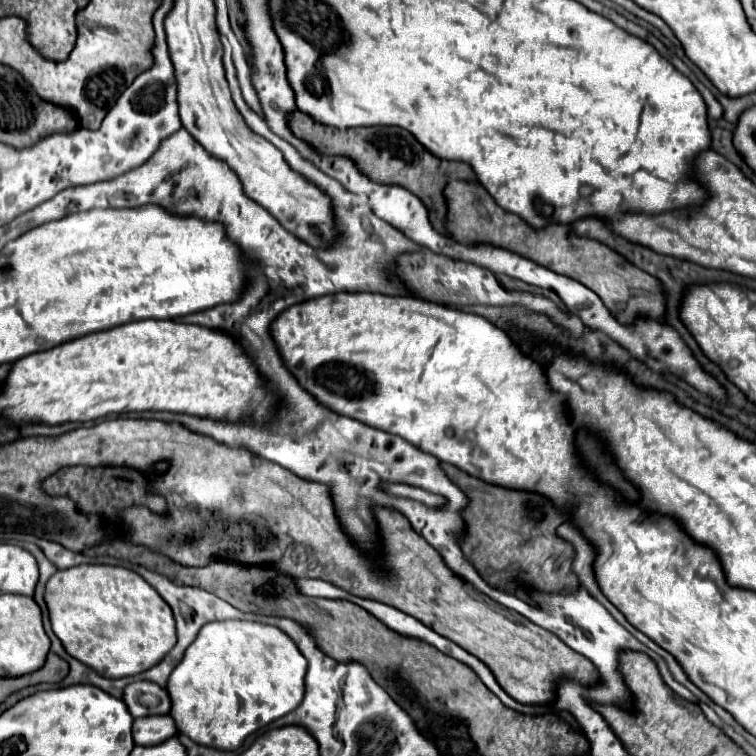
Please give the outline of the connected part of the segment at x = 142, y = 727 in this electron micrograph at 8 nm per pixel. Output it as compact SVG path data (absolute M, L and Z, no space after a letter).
M145 716L133 722L133 740L139 746L155 746L177 734L175 720L165 716Z

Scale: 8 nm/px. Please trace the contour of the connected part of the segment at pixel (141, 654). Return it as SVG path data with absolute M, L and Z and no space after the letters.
M81 564L57 570L45 584L43 598L51 628L67 654L105 678L135 676L153 668L177 640L169 604L139 574L121 566Z

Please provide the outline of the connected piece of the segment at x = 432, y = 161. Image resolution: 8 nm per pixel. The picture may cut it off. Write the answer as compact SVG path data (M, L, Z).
M293 110L287 116L287 126L289 130L311 144L315 152L325 154L325 156L347 156L351 158L357 168L369 176L369 180L381 182L381 184L397 184L413 192L427 208L431 224L447 234L445 230L445 198L443 198L443 188L449 178L461 178L461 180L471 180L475 178L473 170L469 164L463 162L449 162L433 156L427 148L423 148L411 132L403 128L393 128L393 126L369 126L369 128L347 128L347 130L331 130L325 126L315 124L307 114Z

